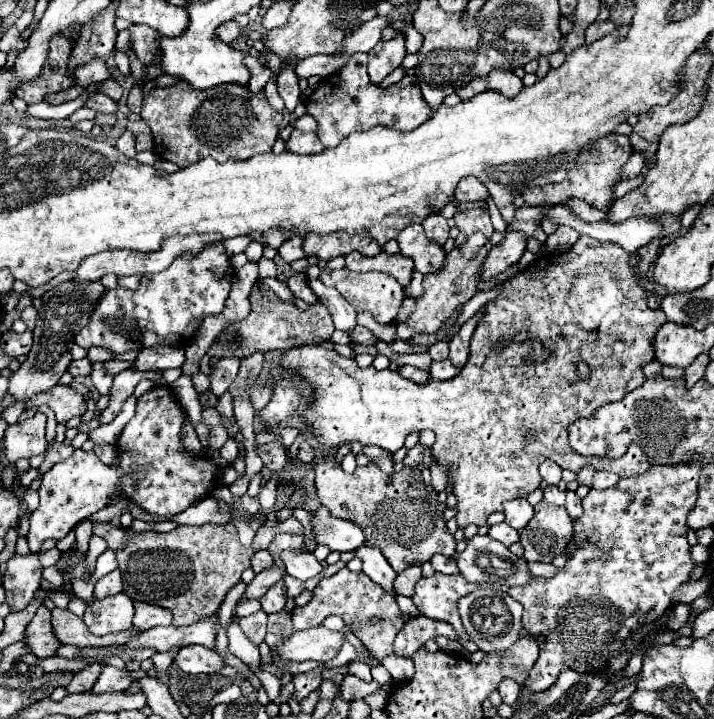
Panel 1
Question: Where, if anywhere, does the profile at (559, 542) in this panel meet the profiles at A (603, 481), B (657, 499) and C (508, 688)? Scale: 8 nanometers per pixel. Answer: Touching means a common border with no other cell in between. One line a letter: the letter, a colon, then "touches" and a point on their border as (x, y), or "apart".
A: apart
B: touches (573, 530)
C: apart

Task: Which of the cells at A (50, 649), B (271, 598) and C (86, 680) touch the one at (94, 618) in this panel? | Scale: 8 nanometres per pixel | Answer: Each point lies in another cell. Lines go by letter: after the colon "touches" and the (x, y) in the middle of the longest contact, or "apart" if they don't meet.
A: apart
B: apart
C: apart

